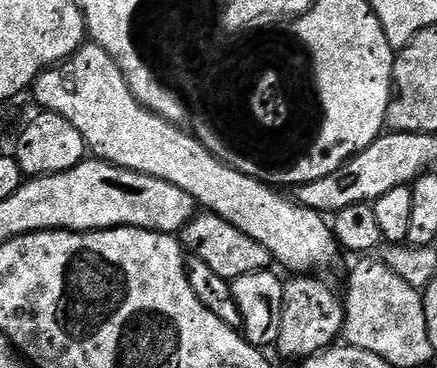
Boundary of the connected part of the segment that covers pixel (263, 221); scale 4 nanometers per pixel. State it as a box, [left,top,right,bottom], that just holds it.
[33,42,341,274]

